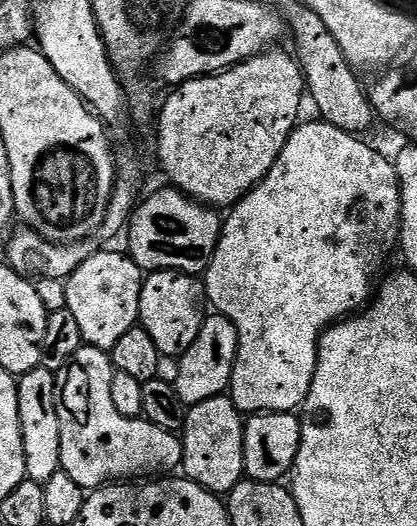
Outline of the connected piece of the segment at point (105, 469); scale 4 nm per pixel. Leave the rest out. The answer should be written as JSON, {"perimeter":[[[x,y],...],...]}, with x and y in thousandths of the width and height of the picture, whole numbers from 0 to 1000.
{"perimeter":[[[194,656],[192,663],[180,663],[173,669],[173,677],[170,677],[170,684],[168,688],[163,688],[158,692],[158,696],[153,696],[149,700],[149,703],[144,703],[141,707],[132,709],[134,713],[134,738],[132,738],[132,760],[134,760],[134,768],[137,768],[137,783],[139,783],[139,795],[141,795],[141,802],[144,802],[144,856],[146,856],[146,895],[156,897],[158,901],[163,901],[168,905],[168,909],[175,909],[177,916],[182,916],[187,922],[197,924],[199,928],[204,928],[204,933],[211,935],[221,935],[228,933],[233,928],[242,928],[249,924],[249,920],[254,918],[266,918],[269,914],[276,913],[288,913],[288,911],[329,911],[329,909],[355,909],[369,903],[384,903],[384,905],[393,905],[415,897],[408,897],[417,892],[422,892],[422,895],[439,884],[439,871],[441,871],[441,848],[439,848],[439,838],[415,821],[408,819],[398,819],[398,817],[388,817],[386,812],[379,810],[369,810],[367,804],[355,802],[353,798],[343,797],[343,795],[333,795],[333,793],[309,793],[302,789],[293,789],[285,785],[285,781],[281,778],[276,778],[276,770],[273,770],[273,757],[266,755],[266,740],[264,734],[271,730],[271,719],[276,715],[276,700],[269,692],[269,684],[266,684],[266,675],[247,662],[225,662],[225,660],[216,660],[211,656]]]}

